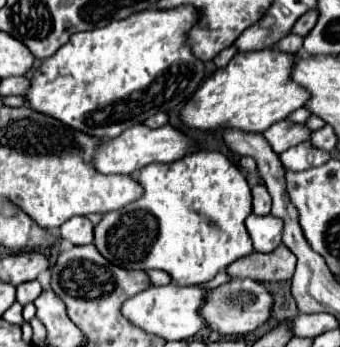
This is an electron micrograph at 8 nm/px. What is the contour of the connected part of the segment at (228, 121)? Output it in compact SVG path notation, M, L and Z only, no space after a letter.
M248 51L236 53L230 63L216 69L196 93L186 101L180 111L180 121L188 129L196 131L216 131L220 127L220 137L228 129L238 129L244 133L262 133L272 123L286 119L294 109L302 107L308 99L304 87L290 81L294 57L280 51Z

